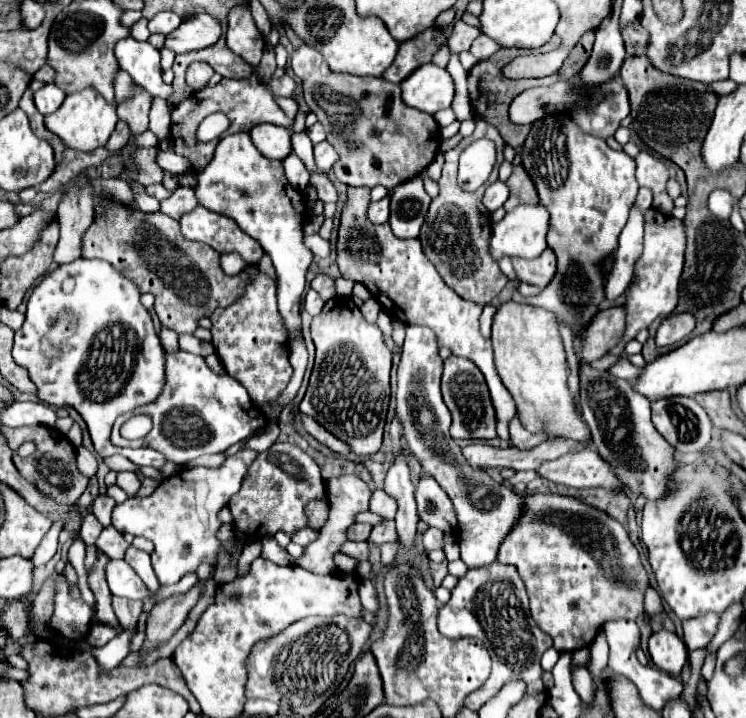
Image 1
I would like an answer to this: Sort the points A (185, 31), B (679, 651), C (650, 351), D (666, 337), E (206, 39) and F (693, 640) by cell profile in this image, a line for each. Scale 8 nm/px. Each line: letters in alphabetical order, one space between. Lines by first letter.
A E
B
C
D
F

